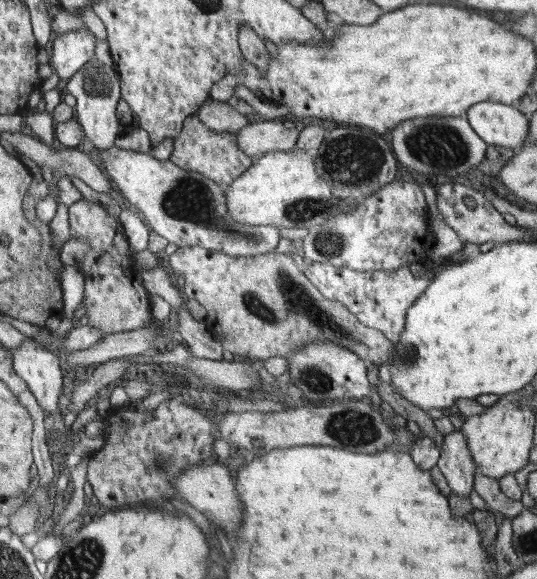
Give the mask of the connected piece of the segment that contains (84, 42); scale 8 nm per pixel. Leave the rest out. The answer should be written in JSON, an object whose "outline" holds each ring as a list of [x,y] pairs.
{"outline":[[[88,28],[53,36],[46,46],[49,51],[48,64],[52,72],[58,74],[59,80],[67,83],[95,56],[95,46],[96,36]]]}

